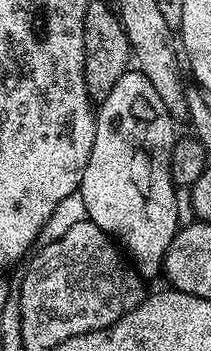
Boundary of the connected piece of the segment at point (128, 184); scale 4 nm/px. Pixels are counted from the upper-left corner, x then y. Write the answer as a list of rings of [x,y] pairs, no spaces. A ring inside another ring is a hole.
[[[139,70],[127,71],[99,105],[94,146],[80,183],[79,193],[86,202],[88,219],[119,242],[125,253],[136,255],[134,267],[144,278],[163,273],[168,251],[182,224],[180,204],[176,201],[178,185],[172,177],[172,148],[178,139],[175,127],[154,86]]]

